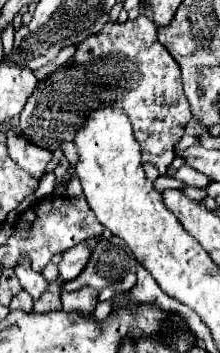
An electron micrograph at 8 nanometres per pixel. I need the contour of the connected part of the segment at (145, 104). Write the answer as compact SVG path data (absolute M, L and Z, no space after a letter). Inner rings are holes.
M138 16L136 20L128 20L126 24L108 22L102 32L90 34L76 48L74 56L66 64L58 66L46 80L38 82L38 88L32 92L32 96L26 102L26 108L20 114L18 128L28 142L56 152L60 138L64 138L64 142L72 142L76 132L88 120L88 114L104 106L122 108L128 114L132 128L136 130L136 140L142 146L144 162L154 164L160 176L166 176L176 156L174 146L182 138L184 126L190 122L192 114L182 90L180 66L176 64L176 60L172 60L172 56L168 56L168 52L164 52L164 46L158 42L156 24L152 24L152 20L148 20L146 16Z

